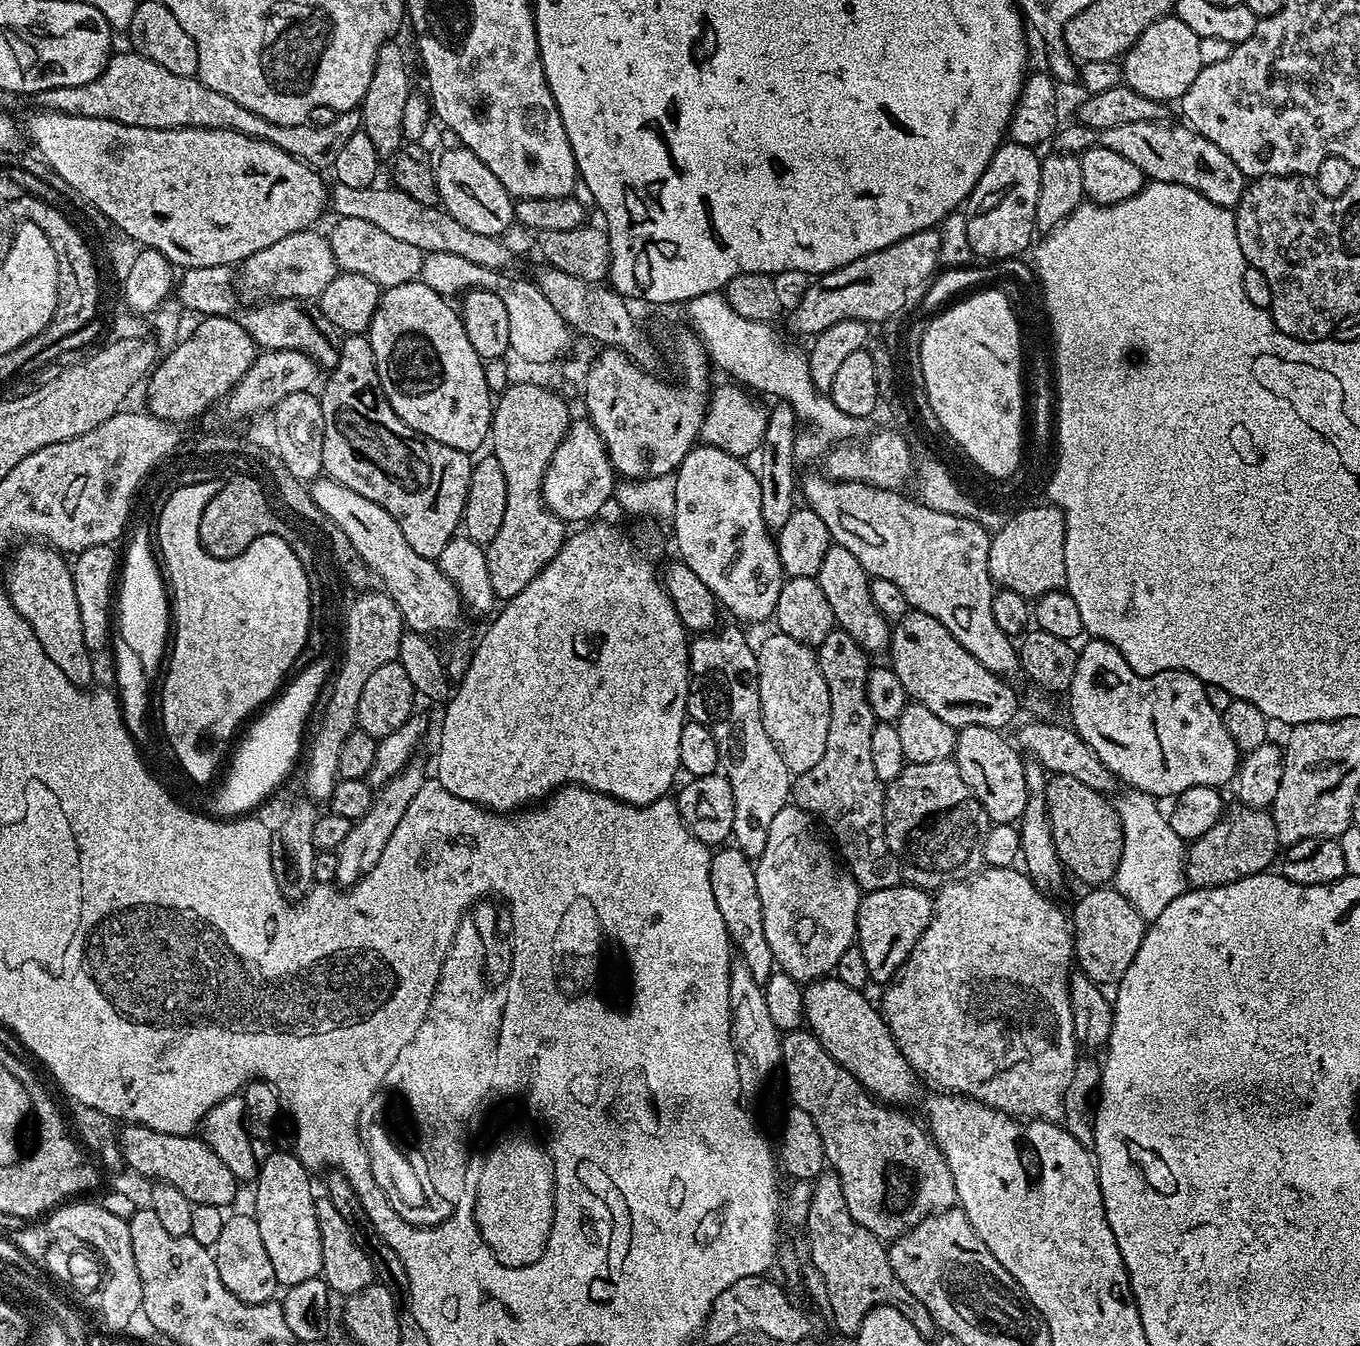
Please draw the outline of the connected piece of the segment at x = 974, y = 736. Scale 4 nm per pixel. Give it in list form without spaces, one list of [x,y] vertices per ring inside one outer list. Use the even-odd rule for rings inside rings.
[[[986,726],[959,729],[956,734],[954,759],[958,774],[962,774],[962,782],[970,786],[977,802],[984,807],[989,821],[992,824],[1016,824],[1024,815],[1029,794],[1024,760],[1021,753],[1000,736],[1003,735],[997,729]]]

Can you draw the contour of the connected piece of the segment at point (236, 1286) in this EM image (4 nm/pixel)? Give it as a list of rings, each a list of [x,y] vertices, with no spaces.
[[[255,1215],[232,1216],[224,1221],[218,1234],[216,1247],[212,1249],[216,1259],[218,1274],[234,1298],[242,1298],[247,1304],[267,1304],[278,1291],[274,1266],[270,1266],[270,1254],[266,1254],[266,1245],[262,1242],[262,1233],[258,1230]]]

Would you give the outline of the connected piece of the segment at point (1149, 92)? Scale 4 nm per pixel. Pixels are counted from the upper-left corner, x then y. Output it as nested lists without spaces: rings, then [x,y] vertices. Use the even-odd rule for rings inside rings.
[[[1174,14],[1161,15],[1132,43],[1131,48],[1122,56],[1122,80],[1129,88],[1151,100],[1161,102],[1179,101],[1186,90],[1190,90],[1190,82],[1198,78],[1200,69],[1206,63],[1205,45],[1198,34],[1186,26]]]

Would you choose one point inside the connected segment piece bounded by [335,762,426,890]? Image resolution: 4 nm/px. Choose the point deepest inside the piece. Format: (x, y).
(362, 849)

